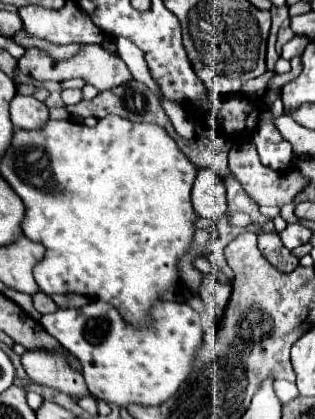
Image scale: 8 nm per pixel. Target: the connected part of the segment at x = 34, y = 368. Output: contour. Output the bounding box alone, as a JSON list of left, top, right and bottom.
[22,350,88,398]

